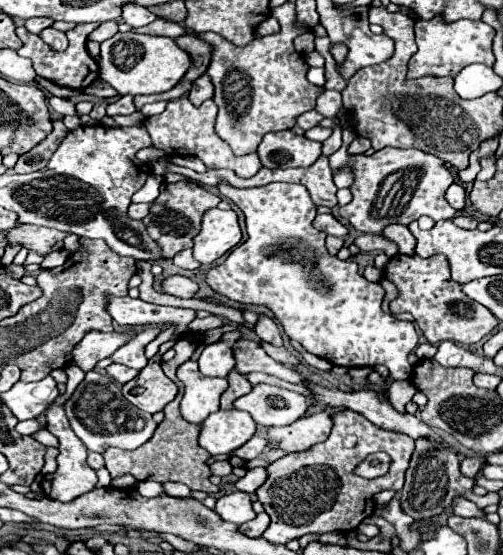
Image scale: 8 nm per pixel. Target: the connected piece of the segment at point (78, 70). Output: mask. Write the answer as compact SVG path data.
M78 24L72 30L66 32L68 36L68 48L64 52L52 52L52 48L48 48L38 35L30 34L24 26L16 28L16 34L22 42L22 48L17 51L20 56L30 58L34 64L34 70L38 76L58 84L58 86L66 86L66 88L74 88L74 90L82 90L88 88L100 74L98 64L94 58L90 58L88 50L86 50L86 38L92 30L96 30L96 24Z

